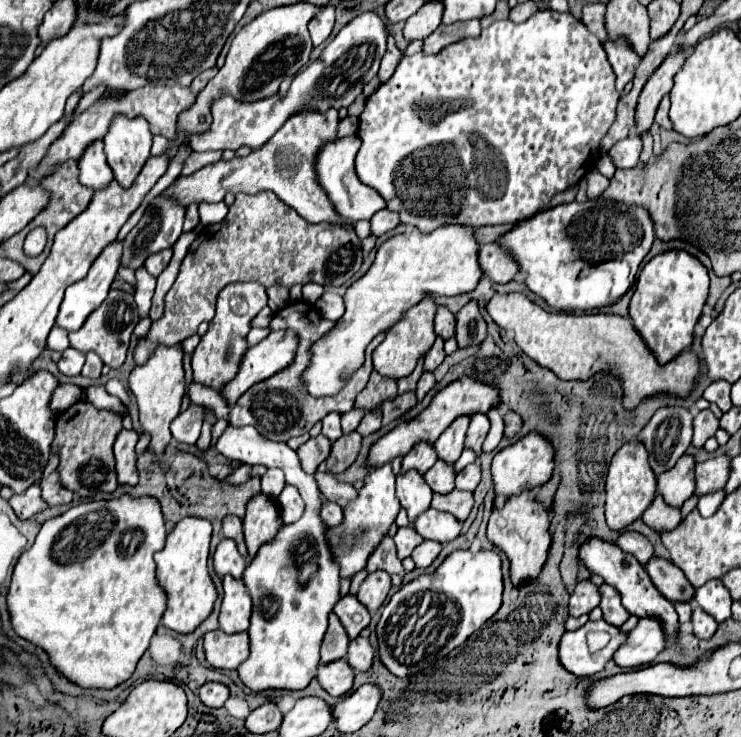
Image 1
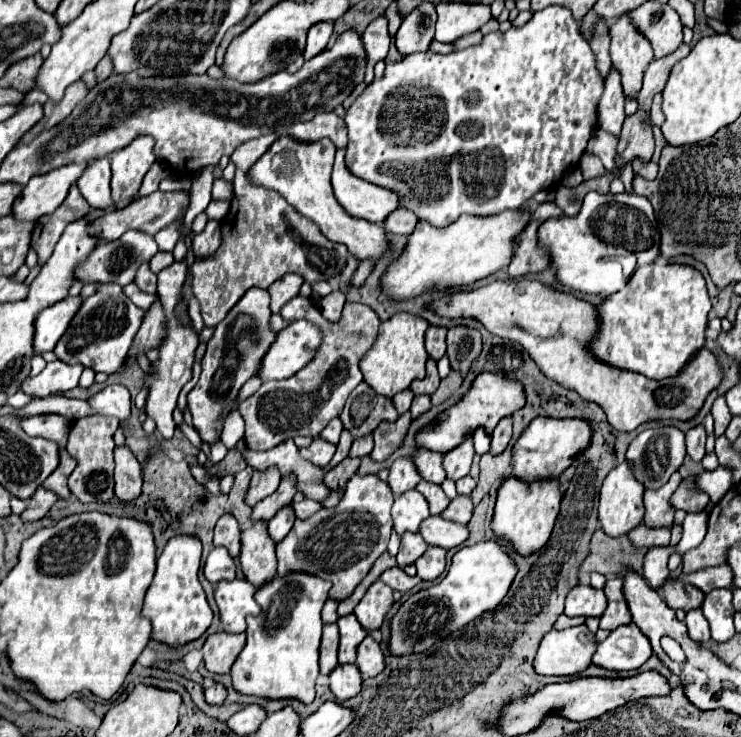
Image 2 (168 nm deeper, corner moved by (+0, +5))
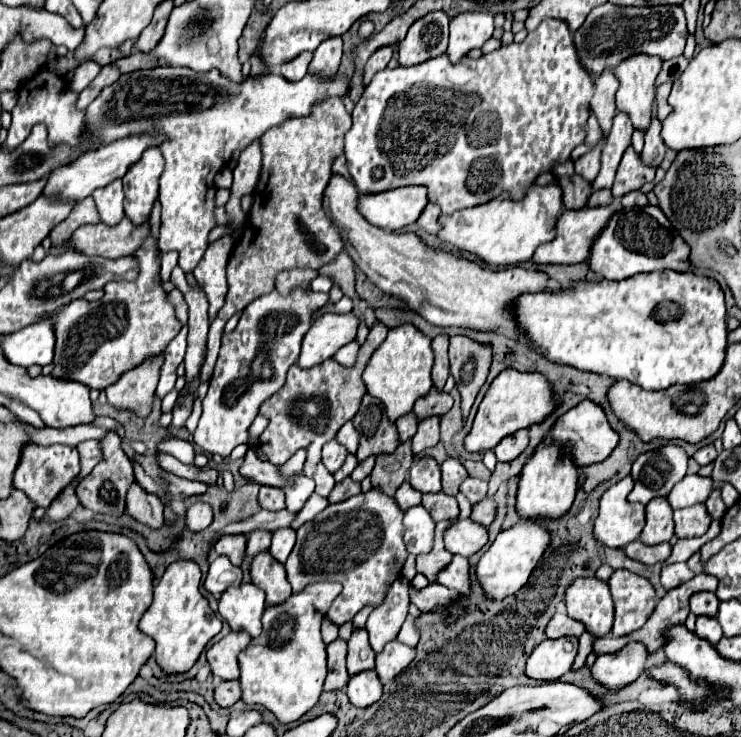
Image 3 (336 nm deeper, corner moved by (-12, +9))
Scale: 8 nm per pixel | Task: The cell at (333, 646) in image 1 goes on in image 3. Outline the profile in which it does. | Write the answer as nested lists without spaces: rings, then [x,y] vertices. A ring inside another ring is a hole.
[[[336,639],[326,647],[328,651],[328,677],[324,683],[324,691],[338,691],[348,685],[348,671],[346,671],[346,643]]]

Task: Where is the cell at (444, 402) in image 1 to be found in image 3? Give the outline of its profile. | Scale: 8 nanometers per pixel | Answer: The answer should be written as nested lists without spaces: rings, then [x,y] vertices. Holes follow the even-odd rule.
[[[506,369],[490,383],[488,393],[484,395],[478,407],[474,427],[466,437],[466,451],[476,453],[476,451],[494,449],[504,437],[514,435],[520,429],[528,429],[536,423],[542,423],[558,405],[560,401],[554,397],[554,391],[550,383],[544,379],[544,375],[518,373],[518,371]]]

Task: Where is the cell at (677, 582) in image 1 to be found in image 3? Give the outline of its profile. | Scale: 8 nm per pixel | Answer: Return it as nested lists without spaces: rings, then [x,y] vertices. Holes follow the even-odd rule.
[[[708,591],[696,593],[696,595],[692,595],[692,599],[690,599],[690,609],[692,609],[692,613],[694,613],[696,617],[700,617],[700,615],[714,617],[714,615],[718,613],[718,599],[716,599],[714,593],[708,593]]]

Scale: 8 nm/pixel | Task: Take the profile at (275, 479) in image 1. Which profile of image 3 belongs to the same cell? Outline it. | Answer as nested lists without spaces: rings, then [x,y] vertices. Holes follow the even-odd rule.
[[[260,487],[260,507],[268,511],[284,509],[284,493],[278,487]]]

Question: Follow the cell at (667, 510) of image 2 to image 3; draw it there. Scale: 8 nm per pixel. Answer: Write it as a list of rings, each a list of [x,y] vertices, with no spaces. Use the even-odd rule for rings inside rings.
[[[652,499],[646,507],[646,525],[642,529],[640,541],[644,545],[658,545],[670,541],[674,535],[672,509],[668,507],[668,499]]]

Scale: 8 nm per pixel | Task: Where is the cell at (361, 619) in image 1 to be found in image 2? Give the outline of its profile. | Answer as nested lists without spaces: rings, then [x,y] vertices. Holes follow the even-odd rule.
[[[344,615],[338,619],[340,627],[340,649],[338,649],[338,661],[340,663],[354,663],[356,659],[356,647],[366,637],[366,629],[358,623],[356,615]]]

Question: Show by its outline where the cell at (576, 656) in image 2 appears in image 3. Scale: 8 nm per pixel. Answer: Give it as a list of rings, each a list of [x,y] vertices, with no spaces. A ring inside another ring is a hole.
[[[572,637],[542,641],[526,661],[524,675],[536,681],[556,681],[570,671],[578,641]]]

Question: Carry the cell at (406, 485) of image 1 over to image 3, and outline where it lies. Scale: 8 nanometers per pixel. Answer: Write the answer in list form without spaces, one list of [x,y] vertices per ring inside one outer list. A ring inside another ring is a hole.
[[[422,505],[412,507],[404,513],[404,543],[408,553],[426,555],[432,551],[434,521]]]

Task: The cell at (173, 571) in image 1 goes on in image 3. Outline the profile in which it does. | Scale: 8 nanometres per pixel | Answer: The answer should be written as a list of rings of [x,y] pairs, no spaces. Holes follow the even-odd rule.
[[[172,563],[154,589],[154,601],[138,623],[138,629],[156,643],[156,663],[168,675],[186,673],[198,661],[208,641],[220,633],[222,623],[200,593],[200,567],[196,563]]]

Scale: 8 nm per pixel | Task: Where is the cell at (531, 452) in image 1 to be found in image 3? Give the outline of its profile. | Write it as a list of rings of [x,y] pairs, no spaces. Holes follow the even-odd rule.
[[[582,401],[580,405],[572,407],[572,411],[564,413],[556,421],[556,425],[552,427],[548,437],[552,439],[552,443],[572,443],[572,457],[578,463],[578,467],[604,461],[614,451],[614,447],[618,445],[618,439],[620,439],[618,433],[610,427],[604,409],[592,401]]]

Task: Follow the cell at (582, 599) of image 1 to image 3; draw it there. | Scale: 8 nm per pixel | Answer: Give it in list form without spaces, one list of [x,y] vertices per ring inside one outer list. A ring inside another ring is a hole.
[[[596,577],[576,579],[564,595],[568,617],[584,623],[584,629],[594,637],[604,637],[612,629],[614,611],[608,585]]]

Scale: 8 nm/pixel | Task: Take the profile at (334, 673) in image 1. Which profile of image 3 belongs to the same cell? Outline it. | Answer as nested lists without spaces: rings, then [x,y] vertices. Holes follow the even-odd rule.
[[[364,671],[362,675],[350,677],[346,693],[354,707],[364,709],[374,705],[382,697],[382,683],[374,671]]]

